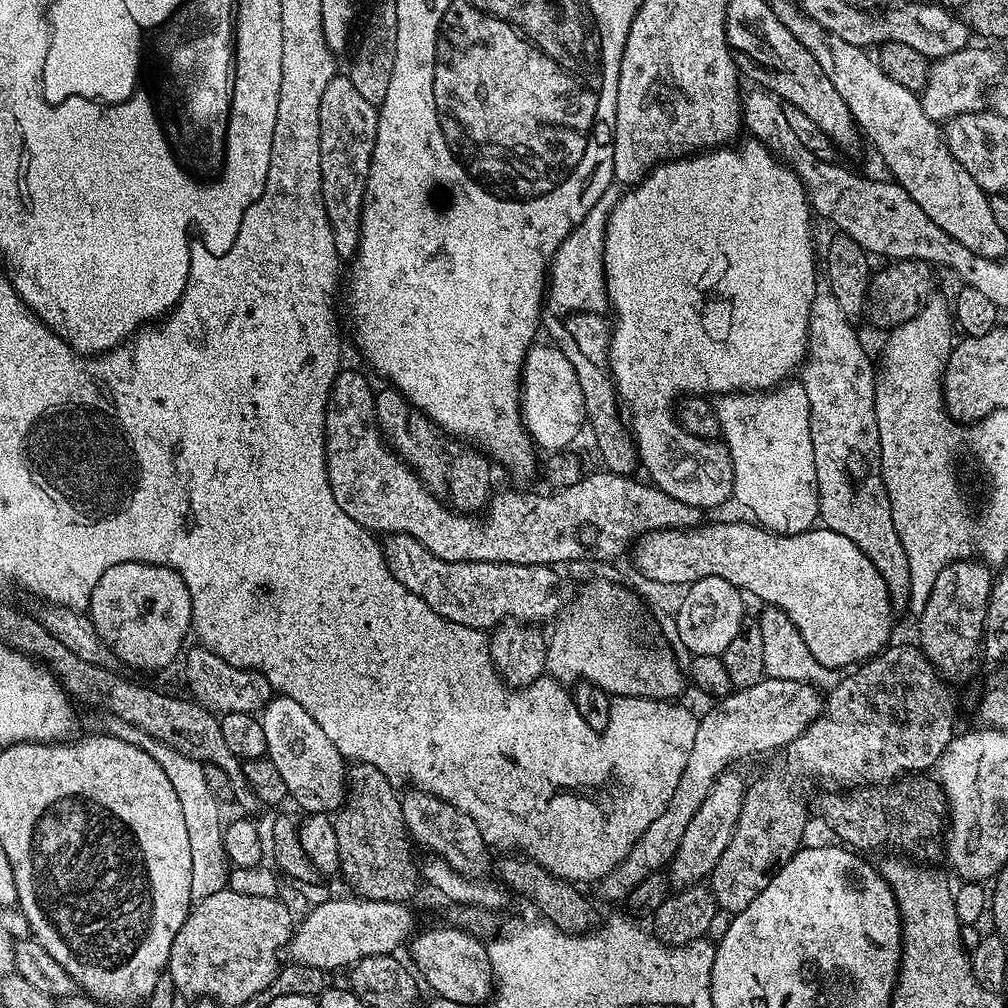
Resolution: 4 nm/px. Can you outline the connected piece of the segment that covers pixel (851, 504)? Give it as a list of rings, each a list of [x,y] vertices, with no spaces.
[[[821,291],[812,299],[810,322],[808,323],[808,354],[804,357],[802,365],[802,373],[804,372],[802,383],[806,390],[806,398],[810,398],[810,438],[814,442],[814,466],[818,474],[820,520],[822,521],[823,527],[834,530],[838,534],[846,534],[846,538],[850,538],[850,542],[854,542],[854,546],[858,546],[858,550],[862,550],[862,554],[866,554],[866,558],[870,558],[870,562],[874,562],[878,574],[882,574],[882,578],[888,587],[888,592],[892,596],[893,609],[900,610],[901,608],[901,610],[904,610],[908,607],[910,570],[908,569],[906,550],[902,550],[902,542],[898,538],[898,532],[894,530],[894,518],[890,510],[890,502],[884,489],[884,480],[880,477],[880,439],[878,438],[878,422],[876,421],[877,377],[874,375],[874,366],[872,370],[873,357],[865,350],[861,337],[856,337],[856,332],[852,329],[852,326],[854,326],[853,321],[843,313],[842,307],[838,306],[838,302],[835,301],[830,291]]]

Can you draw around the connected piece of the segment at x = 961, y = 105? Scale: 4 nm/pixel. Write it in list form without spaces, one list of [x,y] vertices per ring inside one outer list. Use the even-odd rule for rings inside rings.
[[[969,46],[958,50],[954,54],[944,56],[940,60],[931,61],[928,69],[928,81],[924,91],[919,93],[922,110],[926,110],[926,118],[937,122],[947,122],[953,120],[955,116],[961,116],[967,112],[979,112],[985,107],[986,97],[989,95],[990,86],[995,85],[1000,80],[1005,71],[1004,60],[992,48],[975,48]]]

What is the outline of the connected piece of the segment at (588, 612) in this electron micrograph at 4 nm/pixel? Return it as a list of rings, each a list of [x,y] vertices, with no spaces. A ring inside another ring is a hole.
[[[611,579],[586,585],[577,594],[572,609],[559,617],[560,625],[553,630],[552,637],[551,634],[547,637],[547,675],[557,682],[585,676],[612,698],[645,696],[648,700],[670,701],[680,698],[684,692],[684,672],[673,649],[664,646],[659,652],[640,644],[640,608],[640,596]]]

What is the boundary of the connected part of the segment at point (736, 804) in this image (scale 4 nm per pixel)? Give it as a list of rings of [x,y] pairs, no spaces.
[[[729,770],[720,774],[706,794],[702,806],[698,806],[698,814],[690,818],[690,826],[686,826],[686,834],[682,834],[682,842],[678,842],[678,850],[670,865],[670,880],[673,885],[699,885],[705,878],[711,877],[718,858],[722,858],[722,850],[730,846],[730,838],[742,810],[746,787],[746,780],[735,771]]]

